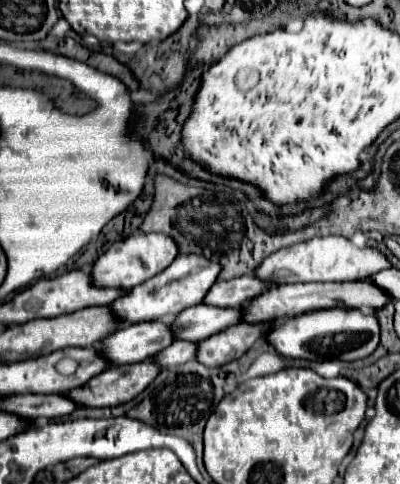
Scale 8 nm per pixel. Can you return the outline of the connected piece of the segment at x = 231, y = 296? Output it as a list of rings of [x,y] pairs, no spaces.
[[[243,275],[231,281],[221,281],[215,283],[207,297],[203,299],[205,305],[219,305],[219,307],[231,307],[231,305],[247,305],[253,297],[263,293],[265,289],[275,287],[273,283],[265,283],[255,279],[253,275]]]

